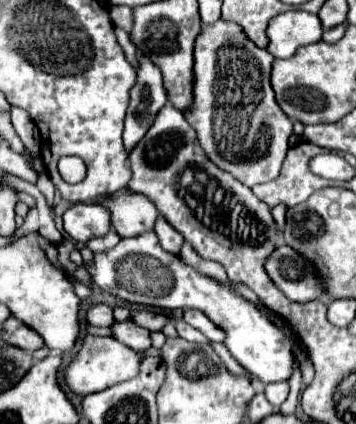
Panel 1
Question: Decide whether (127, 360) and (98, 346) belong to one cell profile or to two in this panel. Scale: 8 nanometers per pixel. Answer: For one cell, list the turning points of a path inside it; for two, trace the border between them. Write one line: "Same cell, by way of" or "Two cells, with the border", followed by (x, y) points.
Same cell, by way of (114, 347)

